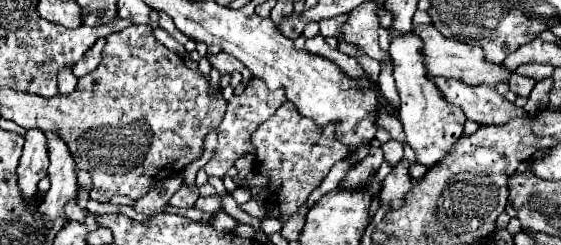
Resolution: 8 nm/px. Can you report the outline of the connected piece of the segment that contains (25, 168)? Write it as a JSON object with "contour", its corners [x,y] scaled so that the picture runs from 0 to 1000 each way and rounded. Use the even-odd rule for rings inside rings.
{"contour":[[[52,527],[45,551],[41,633],[30,682],[30,722],[34,722],[30,755],[52,853],[62,829],[59,796],[66,780],[66,747],[84,714],[84,673],[87,673],[87,641],[80,624],[80,551],[70,527]]]}

